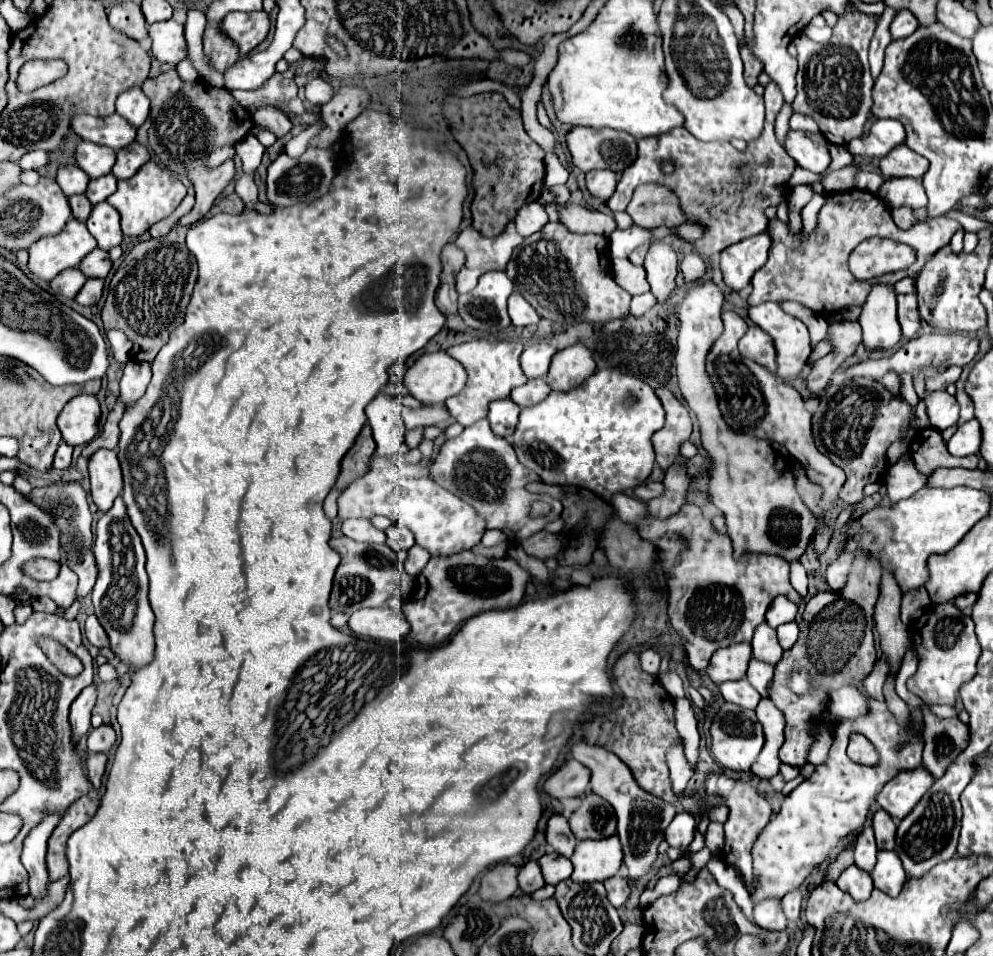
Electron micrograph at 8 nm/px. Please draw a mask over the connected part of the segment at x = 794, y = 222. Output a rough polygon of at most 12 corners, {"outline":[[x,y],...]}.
{"outline":[[794,186],[790,202],[790,232],[802,230],[802,208],[812,198],[810,186]]}

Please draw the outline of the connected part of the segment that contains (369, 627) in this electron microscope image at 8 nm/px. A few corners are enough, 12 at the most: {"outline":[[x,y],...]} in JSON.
{"outline":[[388,606],[356,610],[348,626],[356,636],[402,642],[406,618]]}

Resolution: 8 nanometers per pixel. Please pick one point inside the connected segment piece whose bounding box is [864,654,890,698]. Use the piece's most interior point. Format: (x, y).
(875, 680)

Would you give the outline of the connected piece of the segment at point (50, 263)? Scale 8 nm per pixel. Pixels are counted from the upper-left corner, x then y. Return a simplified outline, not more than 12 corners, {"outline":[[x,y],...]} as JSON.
{"outline":[[70,218],[30,246],[28,268],[50,282],[76,268],[96,240]]}

